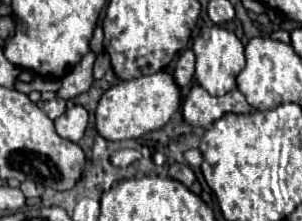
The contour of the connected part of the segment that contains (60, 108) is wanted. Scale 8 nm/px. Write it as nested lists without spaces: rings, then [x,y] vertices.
[[[56,97],[56,99],[52,99],[52,101],[46,101],[46,103],[42,105],[42,111],[44,111],[50,119],[56,119],[56,117],[60,117],[60,115],[66,111],[66,101],[64,101],[62,97]]]

